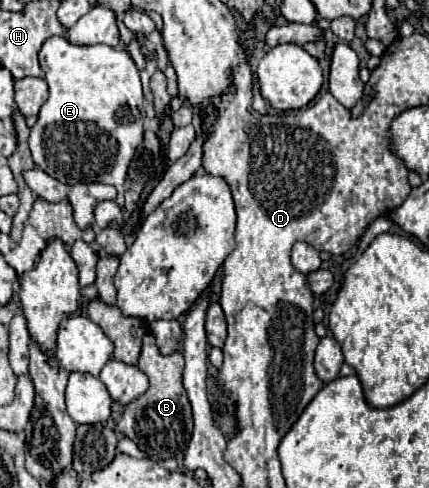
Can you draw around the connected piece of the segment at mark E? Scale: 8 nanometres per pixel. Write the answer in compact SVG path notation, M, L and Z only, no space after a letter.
M51 36L39 50L39 64L45 72L49 98L41 106L37 122L29 134L29 148L35 164L49 176L69 186L79 182L101 182L123 190L127 166L135 148L143 140L143 92L139 70L129 52L105 44L75 46L63 36Z

